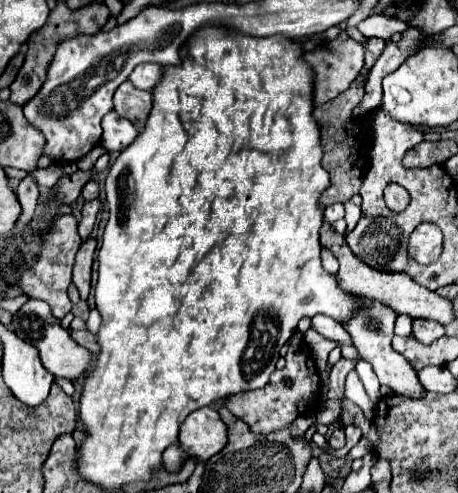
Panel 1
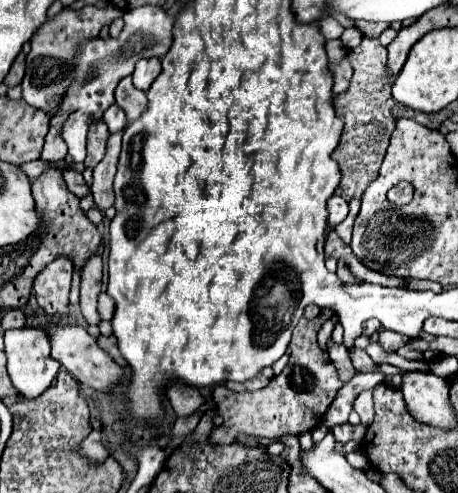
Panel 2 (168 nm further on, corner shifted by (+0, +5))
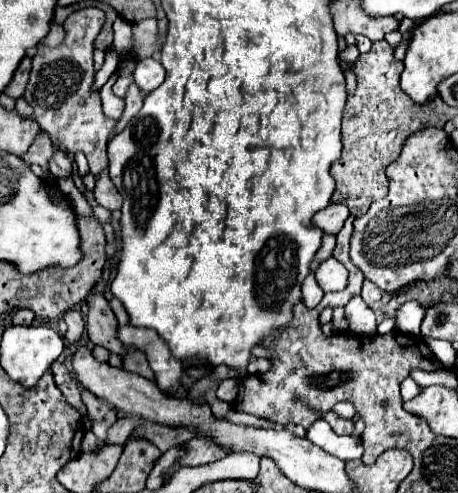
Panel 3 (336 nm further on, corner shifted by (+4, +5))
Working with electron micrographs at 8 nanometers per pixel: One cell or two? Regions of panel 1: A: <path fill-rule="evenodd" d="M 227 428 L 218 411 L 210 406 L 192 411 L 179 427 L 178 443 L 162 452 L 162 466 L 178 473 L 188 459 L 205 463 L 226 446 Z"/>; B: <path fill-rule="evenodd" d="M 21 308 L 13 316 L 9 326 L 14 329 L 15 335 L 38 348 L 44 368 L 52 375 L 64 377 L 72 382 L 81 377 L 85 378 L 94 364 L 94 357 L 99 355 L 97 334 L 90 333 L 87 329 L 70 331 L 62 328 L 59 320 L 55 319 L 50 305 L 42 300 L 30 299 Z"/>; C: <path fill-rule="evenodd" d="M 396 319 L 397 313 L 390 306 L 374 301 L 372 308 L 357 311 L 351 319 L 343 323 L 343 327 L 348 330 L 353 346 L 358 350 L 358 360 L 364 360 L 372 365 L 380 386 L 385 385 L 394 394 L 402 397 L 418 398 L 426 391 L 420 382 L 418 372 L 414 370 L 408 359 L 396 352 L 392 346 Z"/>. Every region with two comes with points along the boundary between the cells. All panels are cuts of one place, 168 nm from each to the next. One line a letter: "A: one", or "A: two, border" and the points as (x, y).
A: one
B: two, border (70, 331), (70, 335), (94, 356)
C: one

